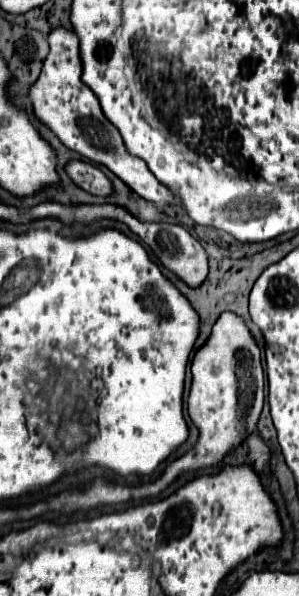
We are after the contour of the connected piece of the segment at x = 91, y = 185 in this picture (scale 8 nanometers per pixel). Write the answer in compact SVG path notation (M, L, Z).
M70 161L66 165L68 175L72 177L72 181L82 187L84 191L98 195L98 197L108 197L114 193L114 187L110 183L110 179L92 163L84 163L84 161Z

